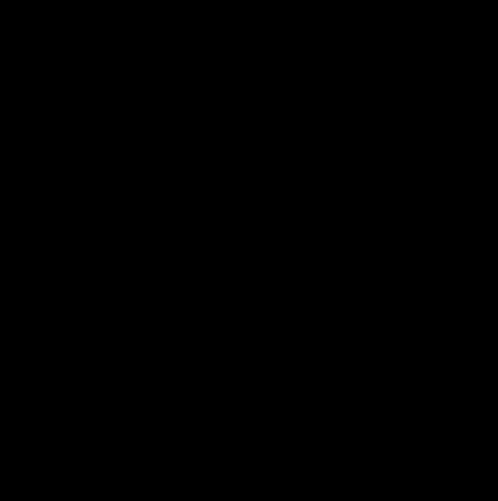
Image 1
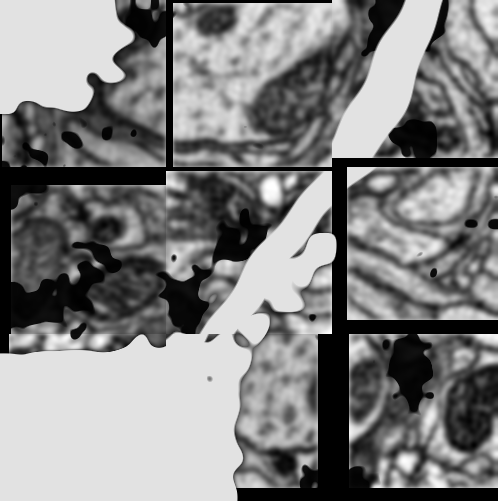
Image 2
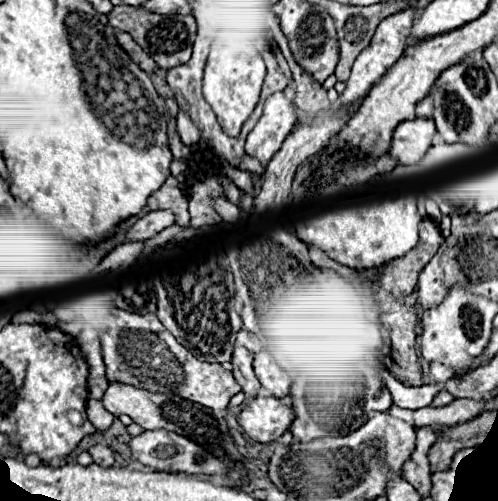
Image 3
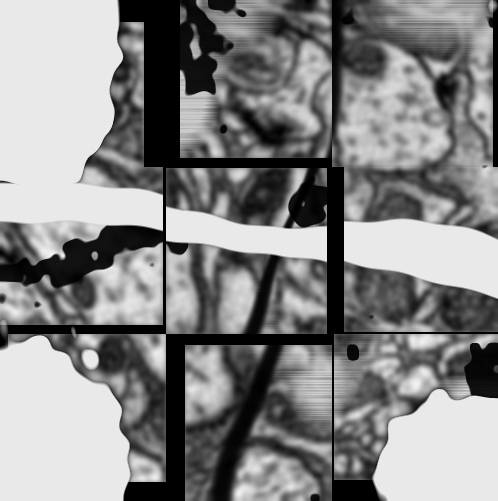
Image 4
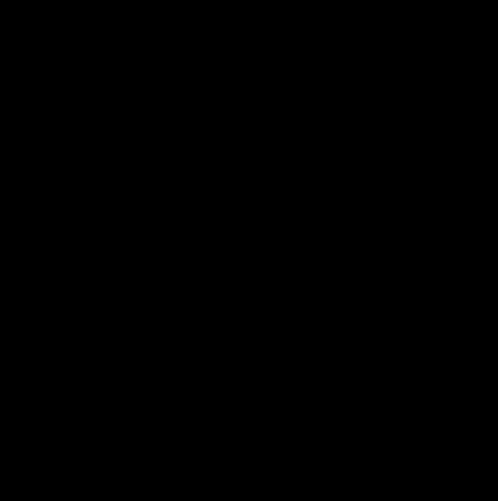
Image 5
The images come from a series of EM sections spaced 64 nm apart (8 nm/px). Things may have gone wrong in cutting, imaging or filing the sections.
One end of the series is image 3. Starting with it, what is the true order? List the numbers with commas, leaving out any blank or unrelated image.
3, 2, 4

